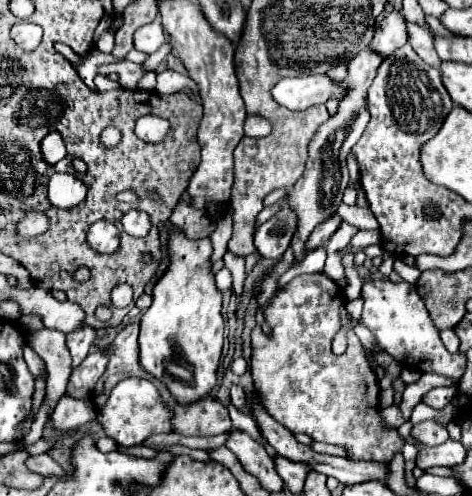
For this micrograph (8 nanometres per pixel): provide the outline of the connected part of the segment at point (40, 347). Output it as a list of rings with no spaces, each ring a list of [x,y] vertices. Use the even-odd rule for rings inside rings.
[[[41,329],[29,335],[29,347],[45,361],[49,377],[47,377],[46,395],[32,423],[24,444],[32,445],[42,437],[43,425],[47,421],[49,411],[53,410],[57,401],[65,395],[67,383],[71,377],[71,355],[65,343],[65,335],[51,329]]]

